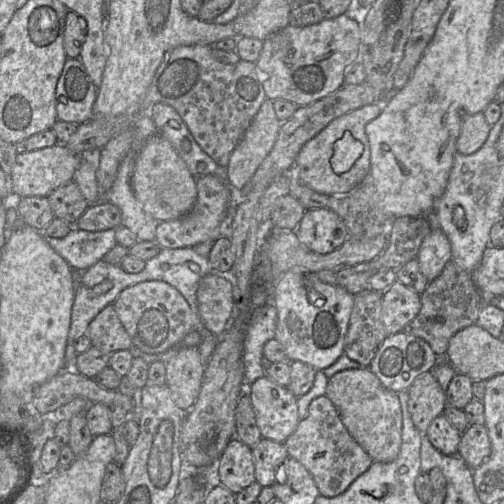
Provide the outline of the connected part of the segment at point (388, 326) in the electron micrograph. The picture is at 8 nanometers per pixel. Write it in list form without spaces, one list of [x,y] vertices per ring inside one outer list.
[[[395,281],[382,293],[381,319],[387,335],[403,331],[420,309],[421,294]]]

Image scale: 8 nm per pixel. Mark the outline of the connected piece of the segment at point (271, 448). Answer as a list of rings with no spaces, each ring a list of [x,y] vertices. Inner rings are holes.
[[[262,438],[252,448],[255,481],[262,487],[269,487],[276,481],[278,467],[289,457],[283,443]]]

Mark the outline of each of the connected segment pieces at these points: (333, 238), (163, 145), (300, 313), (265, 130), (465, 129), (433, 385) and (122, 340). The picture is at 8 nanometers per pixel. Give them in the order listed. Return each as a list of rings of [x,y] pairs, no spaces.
[[[327,208],[306,210],[295,234],[308,250],[319,254],[333,252],[349,237],[343,219]]]
[[[158,133],[141,147],[136,158],[131,185],[144,211],[159,222],[185,216],[191,211],[197,199],[197,178],[191,174],[171,142]]]
[[[292,268],[279,280],[272,281],[262,296],[262,301],[264,300],[269,301],[277,309],[275,339],[284,347],[288,361],[301,361],[318,371],[323,371],[344,354],[345,337],[354,304],[354,295],[346,289],[338,284],[322,282],[314,272],[309,272],[303,268]]]
[[[264,100],[230,155],[227,183],[233,192],[241,192],[247,186],[275,144],[282,122],[276,116],[273,101]]]
[[[483,112],[465,115],[456,142],[457,152],[469,155],[479,150],[485,143],[490,129],[491,126],[487,123]]]
[[[433,370],[419,375],[408,389],[408,410],[413,424],[423,434],[447,405],[446,391]]]
[[[107,305],[89,324],[86,335],[91,345],[105,353],[130,350],[133,342],[115,311],[114,305]]]

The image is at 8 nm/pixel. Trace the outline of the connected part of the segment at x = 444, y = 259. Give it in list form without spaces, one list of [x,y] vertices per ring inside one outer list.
[[[439,226],[432,227],[429,235],[423,240],[416,258],[422,274],[430,282],[440,275],[452,259],[450,241]]]

